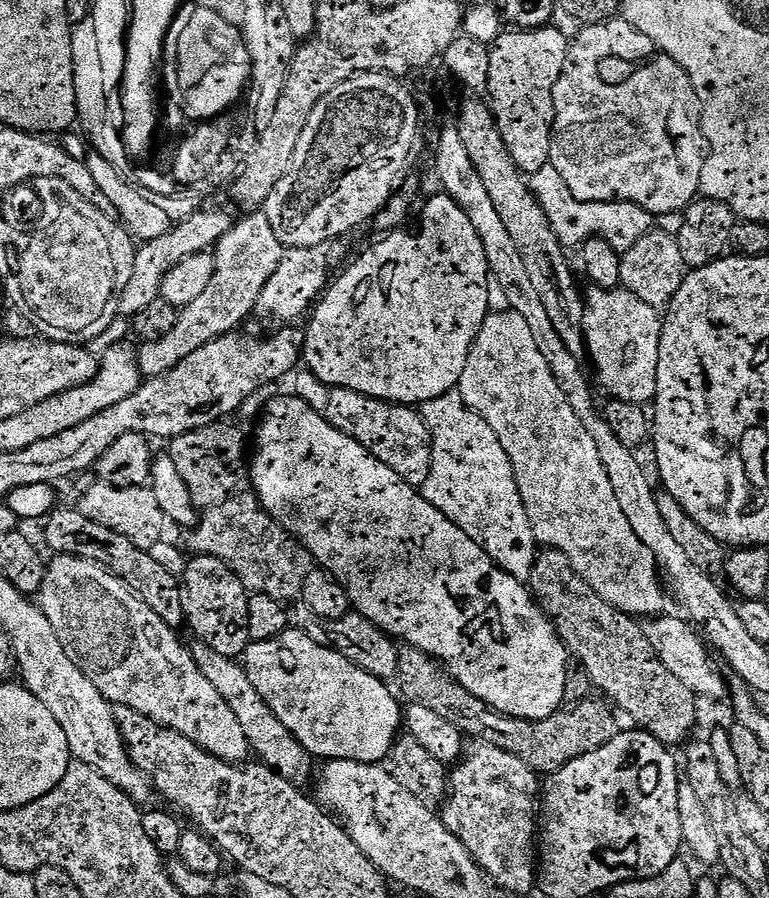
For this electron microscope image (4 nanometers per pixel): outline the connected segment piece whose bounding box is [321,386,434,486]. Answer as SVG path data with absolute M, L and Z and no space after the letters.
M353 388L328 389L328 406L321 415L338 430L352 436L370 455L378 458L390 470L397 472L404 482L422 486L430 474L434 441L430 426L415 407L398 404L391 400L374 400L363 396Z

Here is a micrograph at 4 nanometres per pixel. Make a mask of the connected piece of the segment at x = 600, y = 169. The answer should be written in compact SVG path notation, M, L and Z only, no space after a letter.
M613 18L602 24L589 24L579 30L581 32L577 34L576 40L574 36L569 43L564 68L553 90L550 107L555 112L555 120L552 123L552 144L548 154L550 165L562 176L576 199L590 203L623 202L635 206L649 204L660 216L666 215L667 212L683 213L685 208L697 199L700 192L700 175L704 173L706 155L706 148L702 143L702 128L698 123L697 113L694 111L694 105L697 103L696 92L692 88L686 70L682 70L682 66L674 62L674 58L660 51L649 36L639 32L633 24L629 24L623 18Z

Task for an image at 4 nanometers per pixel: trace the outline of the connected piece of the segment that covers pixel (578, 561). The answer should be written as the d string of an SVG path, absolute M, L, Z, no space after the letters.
M513 310L489 311L466 358L466 366L460 375L458 396L467 408L472 408L480 415L485 425L488 423L489 430L496 435L495 443L506 450L537 541L560 552L576 573L617 609L627 609L632 596L644 596L644 604L648 608L658 607L664 596L656 589L656 558L638 538L638 534L634 534L634 526L630 526L626 518L620 505L620 496L610 482L610 474L592 437L579 434L572 440L568 419L571 421L574 413L568 407L568 399L564 397L542 350L538 350L538 342L534 342L534 330L527 316Z

